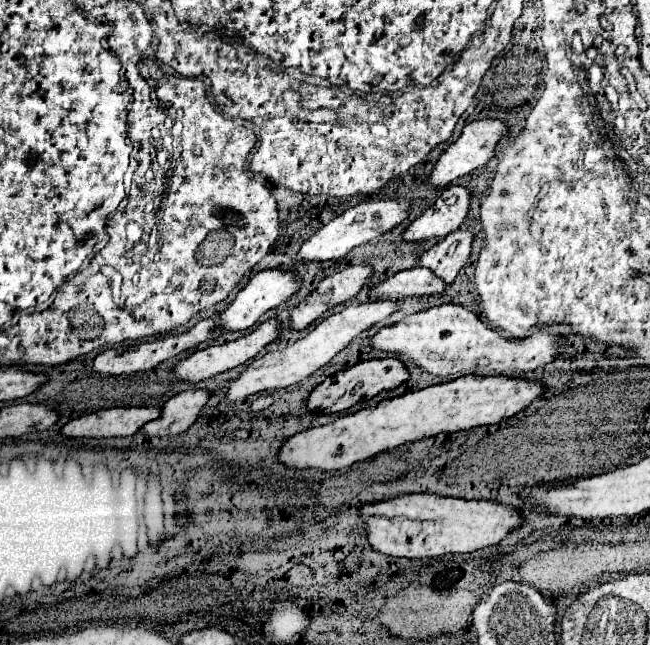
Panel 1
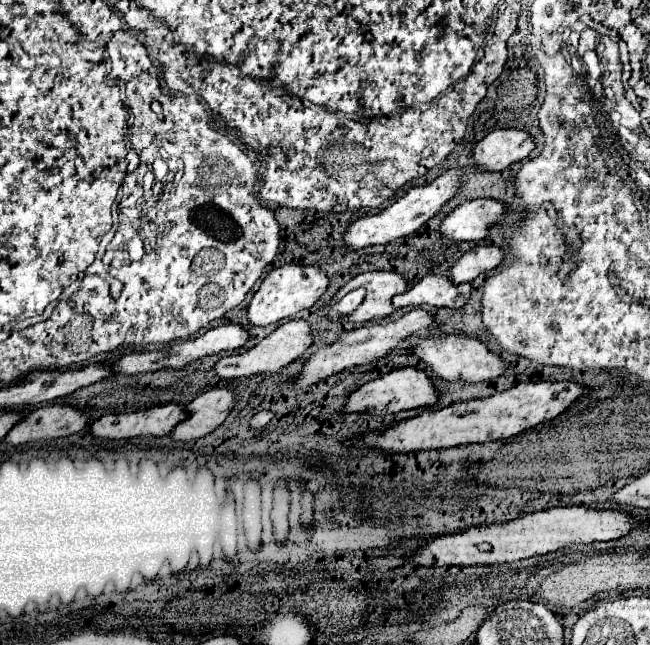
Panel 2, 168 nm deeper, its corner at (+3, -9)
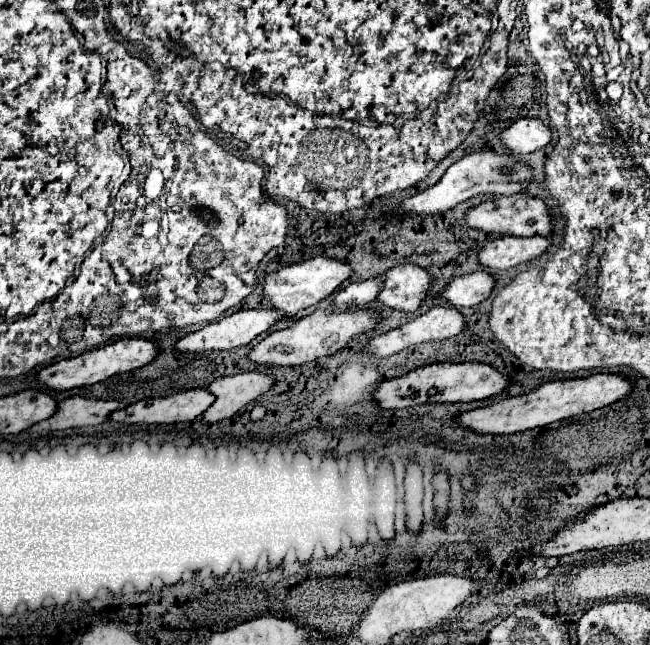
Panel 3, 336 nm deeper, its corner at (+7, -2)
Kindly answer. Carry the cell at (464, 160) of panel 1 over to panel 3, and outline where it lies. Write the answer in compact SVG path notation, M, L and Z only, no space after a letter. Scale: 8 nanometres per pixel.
M520 118L502 132L502 142L512 154L530 154L542 150L552 140L552 132L538 118Z

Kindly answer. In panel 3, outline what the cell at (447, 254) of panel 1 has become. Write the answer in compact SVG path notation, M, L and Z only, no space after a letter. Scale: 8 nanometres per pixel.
M504 236L488 242L486 248L480 252L478 260L482 266L494 268L494 270L508 270L518 264L540 258L550 246L552 246L552 240L544 236L530 236L530 238Z

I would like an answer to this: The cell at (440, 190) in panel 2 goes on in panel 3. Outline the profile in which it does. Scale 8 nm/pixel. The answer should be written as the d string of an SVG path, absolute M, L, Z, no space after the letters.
M472 152L466 154L462 160L452 164L442 180L434 184L432 188L408 198L404 204L396 208L396 214L438 214L454 208L460 202L466 202L478 194L492 194L492 196L512 196L516 192L522 192L526 184L532 182L532 168L528 162L520 162L512 154L498 154L498 152Z

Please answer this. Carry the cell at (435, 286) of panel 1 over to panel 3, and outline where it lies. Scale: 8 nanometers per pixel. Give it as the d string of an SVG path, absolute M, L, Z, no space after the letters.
M472 272L472 274L466 274L466 276L454 278L440 296L456 308L476 306L490 296L490 292L494 290L494 284L496 284L496 280L494 280L492 274Z

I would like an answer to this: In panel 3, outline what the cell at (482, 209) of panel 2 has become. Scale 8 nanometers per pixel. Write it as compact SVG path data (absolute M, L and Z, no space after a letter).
M514 194L514 196L500 196L488 202L482 202L468 210L466 224L484 232L498 232L508 236L550 236L552 234L552 216L546 204L540 198L528 194Z

